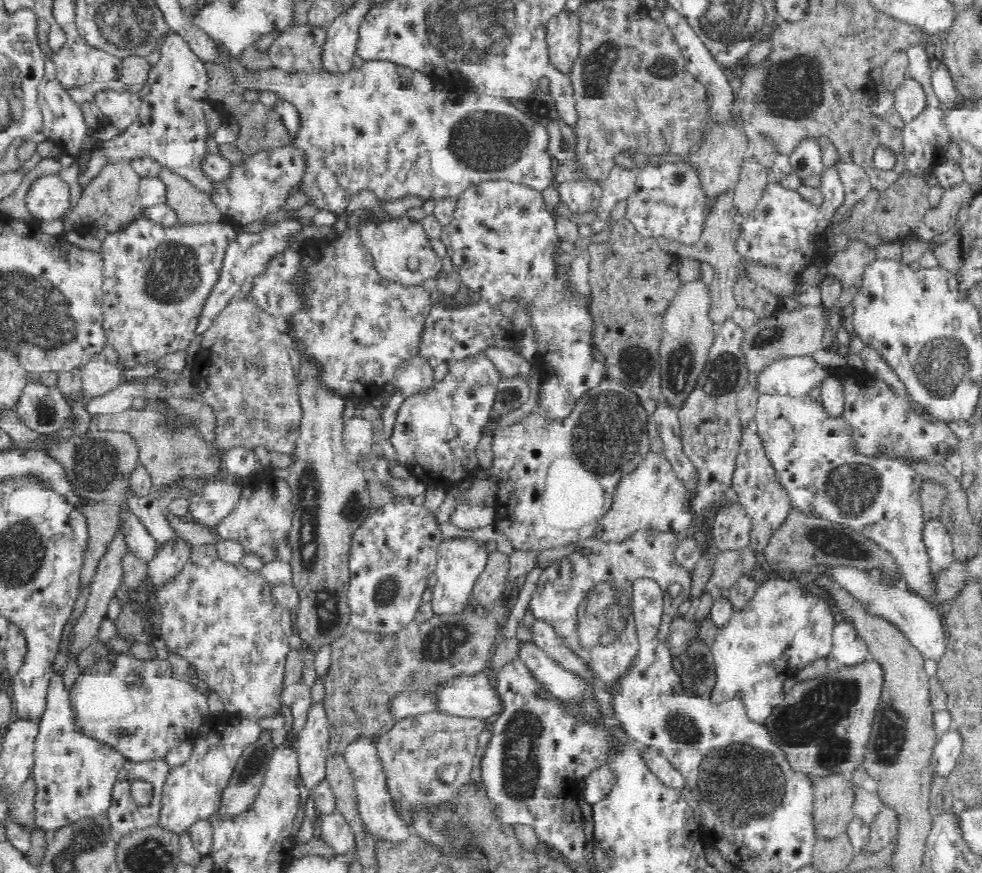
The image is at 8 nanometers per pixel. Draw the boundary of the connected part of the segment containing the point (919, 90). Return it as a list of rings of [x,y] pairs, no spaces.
[[[907,73],[904,82],[898,86],[893,95],[893,108],[904,123],[908,123],[922,113],[926,104],[927,98],[922,84]]]

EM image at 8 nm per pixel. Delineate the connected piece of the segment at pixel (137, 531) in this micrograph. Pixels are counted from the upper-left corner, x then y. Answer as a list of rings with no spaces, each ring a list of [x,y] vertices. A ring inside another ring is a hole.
[[[123,507],[120,516],[120,526],[123,526],[130,553],[146,563],[153,560],[159,549],[156,540],[131,510],[125,510]]]

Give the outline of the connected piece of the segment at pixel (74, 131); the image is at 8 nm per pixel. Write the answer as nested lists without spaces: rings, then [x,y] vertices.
[[[45,58],[45,74],[42,82],[38,84],[38,107],[42,112],[41,135],[53,141],[65,154],[78,156],[84,146],[84,138],[87,134],[86,120],[82,114],[81,106],[76,104],[70,96],[70,92],[57,80],[55,63],[50,58]]]

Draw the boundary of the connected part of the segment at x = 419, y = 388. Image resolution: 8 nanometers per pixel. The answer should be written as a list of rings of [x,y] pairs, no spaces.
[[[422,356],[410,358],[404,365],[398,367],[391,380],[392,386],[404,396],[412,397],[423,394],[434,386],[433,381],[434,364]]]

